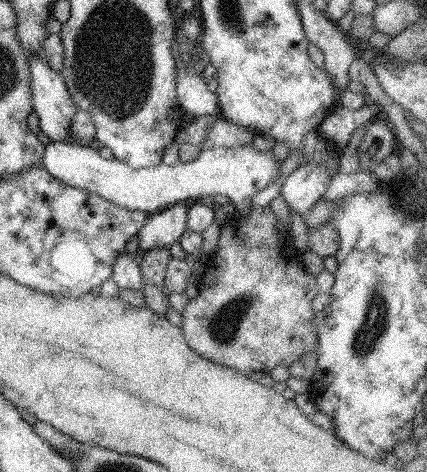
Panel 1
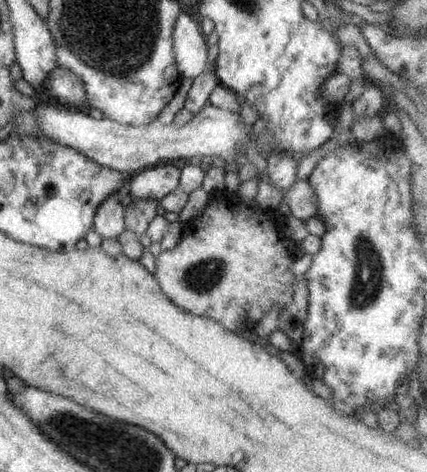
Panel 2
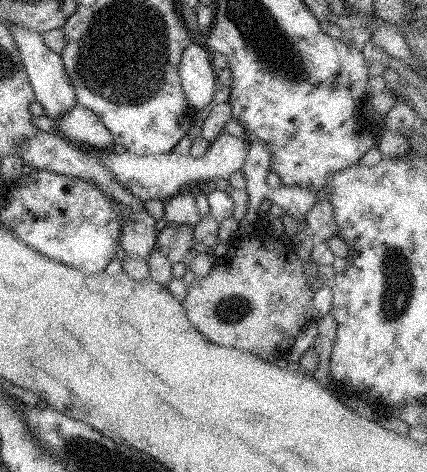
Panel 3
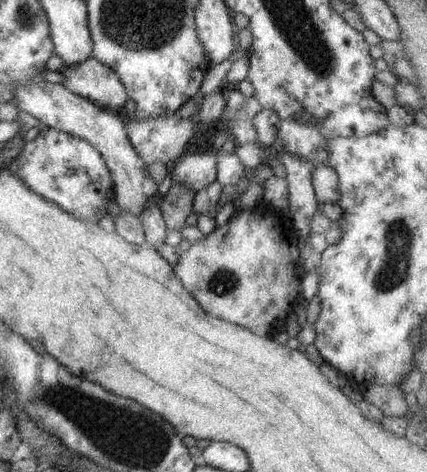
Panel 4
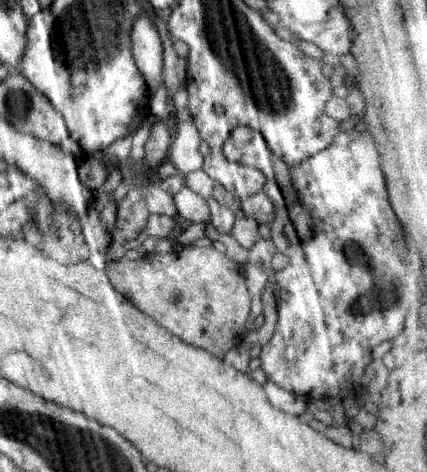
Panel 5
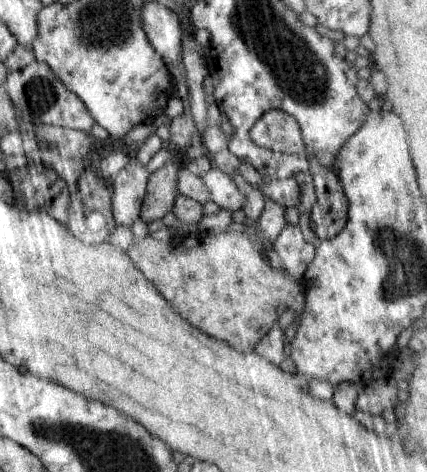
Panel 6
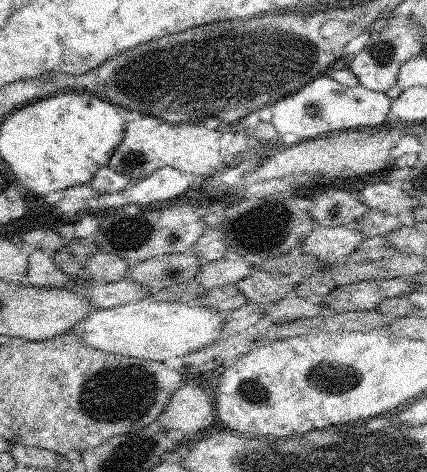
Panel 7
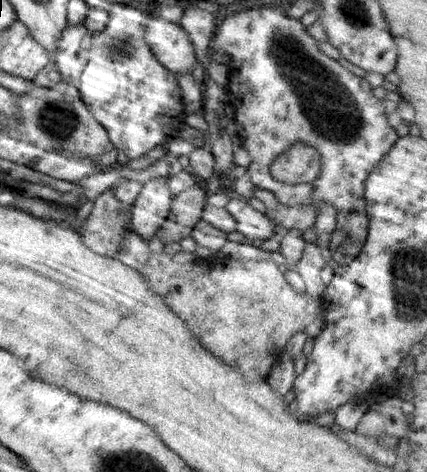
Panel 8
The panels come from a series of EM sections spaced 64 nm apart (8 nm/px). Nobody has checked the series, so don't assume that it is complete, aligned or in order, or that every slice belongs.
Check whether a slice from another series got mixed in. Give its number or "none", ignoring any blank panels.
7

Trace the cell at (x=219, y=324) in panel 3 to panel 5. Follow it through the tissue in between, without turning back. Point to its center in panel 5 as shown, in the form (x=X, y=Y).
(x=197, y=293)

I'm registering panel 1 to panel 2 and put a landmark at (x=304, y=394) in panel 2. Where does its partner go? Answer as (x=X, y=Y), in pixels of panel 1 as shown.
(x=322, y=431)

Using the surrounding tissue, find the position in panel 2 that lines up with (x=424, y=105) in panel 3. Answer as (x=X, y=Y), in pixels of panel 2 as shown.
(x=398, y=89)

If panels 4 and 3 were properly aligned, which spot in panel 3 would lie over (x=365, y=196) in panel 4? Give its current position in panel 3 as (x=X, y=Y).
(x=359, y=224)

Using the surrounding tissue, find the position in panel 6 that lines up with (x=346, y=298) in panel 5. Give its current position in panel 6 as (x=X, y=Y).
(x=371, y=284)

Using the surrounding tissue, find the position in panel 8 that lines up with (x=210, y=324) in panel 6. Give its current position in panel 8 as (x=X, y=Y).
(x=228, y=345)

